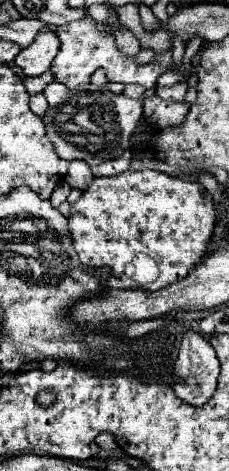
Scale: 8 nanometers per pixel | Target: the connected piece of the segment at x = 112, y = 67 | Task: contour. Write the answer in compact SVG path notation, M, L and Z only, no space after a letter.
M85 17L81 20L70 22L67 25L56 28L56 34L61 42L61 50L51 66L51 72L55 76L55 80L63 82L67 88L77 88L81 84L89 82L89 76L97 70L103 68L107 78L111 82L121 82L121 84L141 84L145 88L153 88L157 84L159 74L167 72L173 68L173 60L169 54L161 54L155 56L155 60L151 64L139 66L133 58L123 56L121 52L117 52L117 44L113 35L107 32L101 32L101 28L97 26L91 17Z

